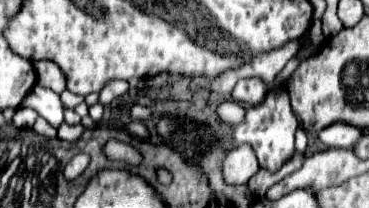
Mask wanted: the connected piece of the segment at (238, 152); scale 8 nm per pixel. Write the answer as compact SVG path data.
M238 145L232 149L224 161L224 179L226 183L240 185L246 183L258 171L258 159L250 145Z

